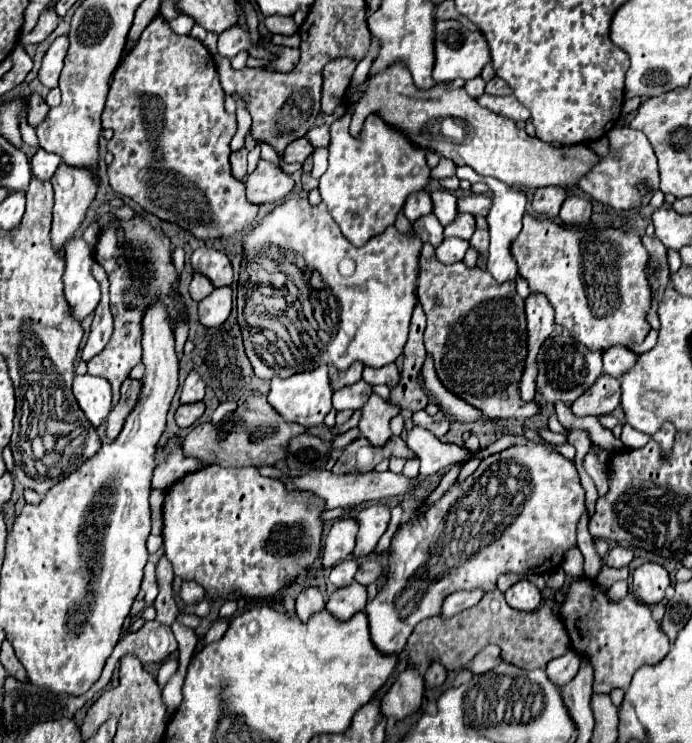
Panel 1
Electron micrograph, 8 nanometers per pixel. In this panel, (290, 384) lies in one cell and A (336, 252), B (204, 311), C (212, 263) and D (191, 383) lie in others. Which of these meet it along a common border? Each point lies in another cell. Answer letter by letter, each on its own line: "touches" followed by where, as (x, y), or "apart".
A: touches (299, 372)
B: apart
C: apart
D: apart

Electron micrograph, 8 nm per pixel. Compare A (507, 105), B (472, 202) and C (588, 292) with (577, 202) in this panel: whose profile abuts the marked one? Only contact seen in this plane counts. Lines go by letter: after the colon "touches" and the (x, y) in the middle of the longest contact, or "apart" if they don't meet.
A: apart
B: apart
C: touches (572, 224)

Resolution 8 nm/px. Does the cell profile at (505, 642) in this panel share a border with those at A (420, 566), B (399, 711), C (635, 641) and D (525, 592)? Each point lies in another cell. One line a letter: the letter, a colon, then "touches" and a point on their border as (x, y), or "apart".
A: touches (416, 625)
B: touches (416, 669)
C: touches (564, 628)
D: touches (519, 609)

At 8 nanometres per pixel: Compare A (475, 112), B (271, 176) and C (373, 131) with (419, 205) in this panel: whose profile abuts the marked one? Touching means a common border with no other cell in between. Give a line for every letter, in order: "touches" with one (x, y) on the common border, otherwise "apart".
A: apart
B: apart
C: touches (407, 197)

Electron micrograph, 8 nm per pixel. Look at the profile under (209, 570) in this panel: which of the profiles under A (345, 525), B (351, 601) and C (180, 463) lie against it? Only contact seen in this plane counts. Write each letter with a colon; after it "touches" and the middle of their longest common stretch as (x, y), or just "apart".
A: touches (321, 548)
B: apart
C: touches (185, 475)

